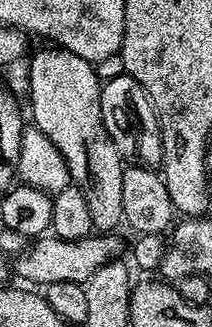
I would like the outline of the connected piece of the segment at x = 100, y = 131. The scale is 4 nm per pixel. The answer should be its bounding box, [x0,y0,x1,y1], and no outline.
[28,47,125,234]

